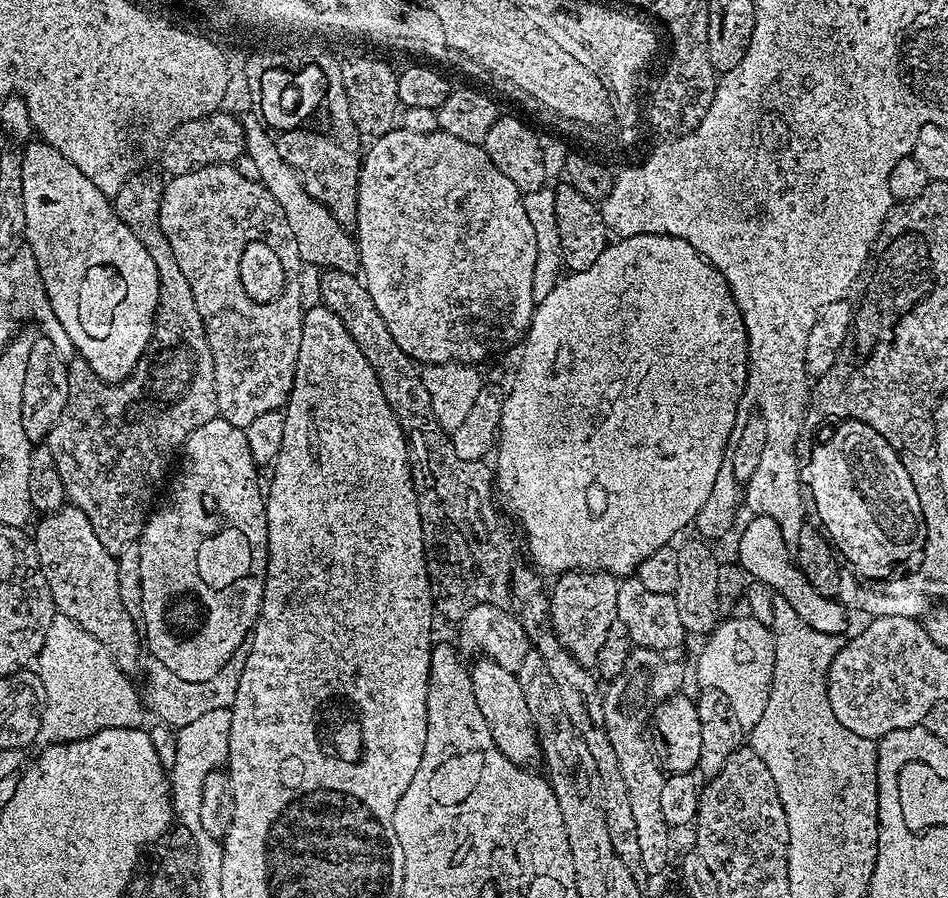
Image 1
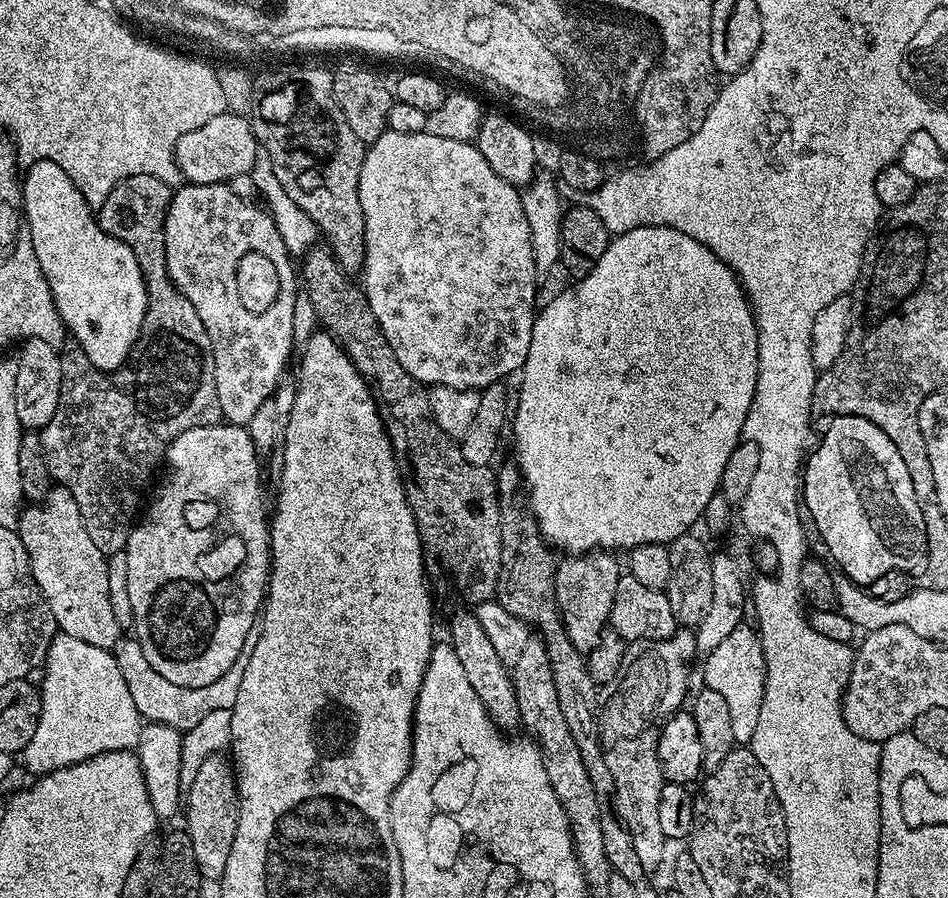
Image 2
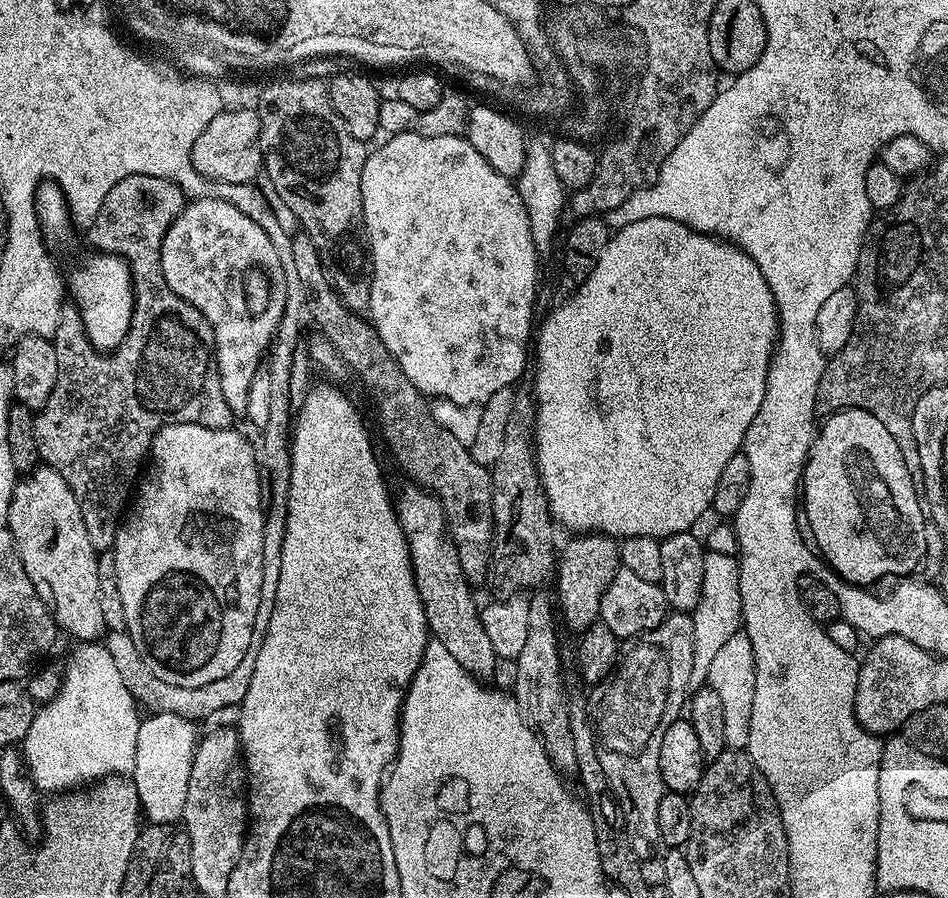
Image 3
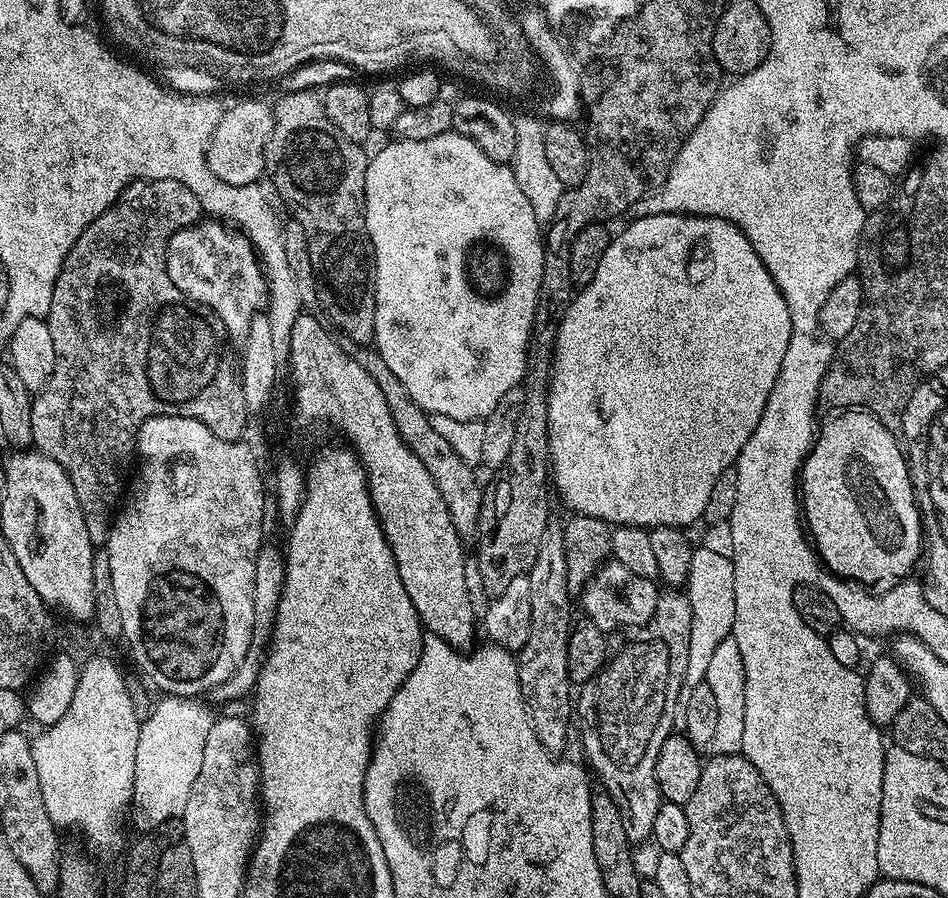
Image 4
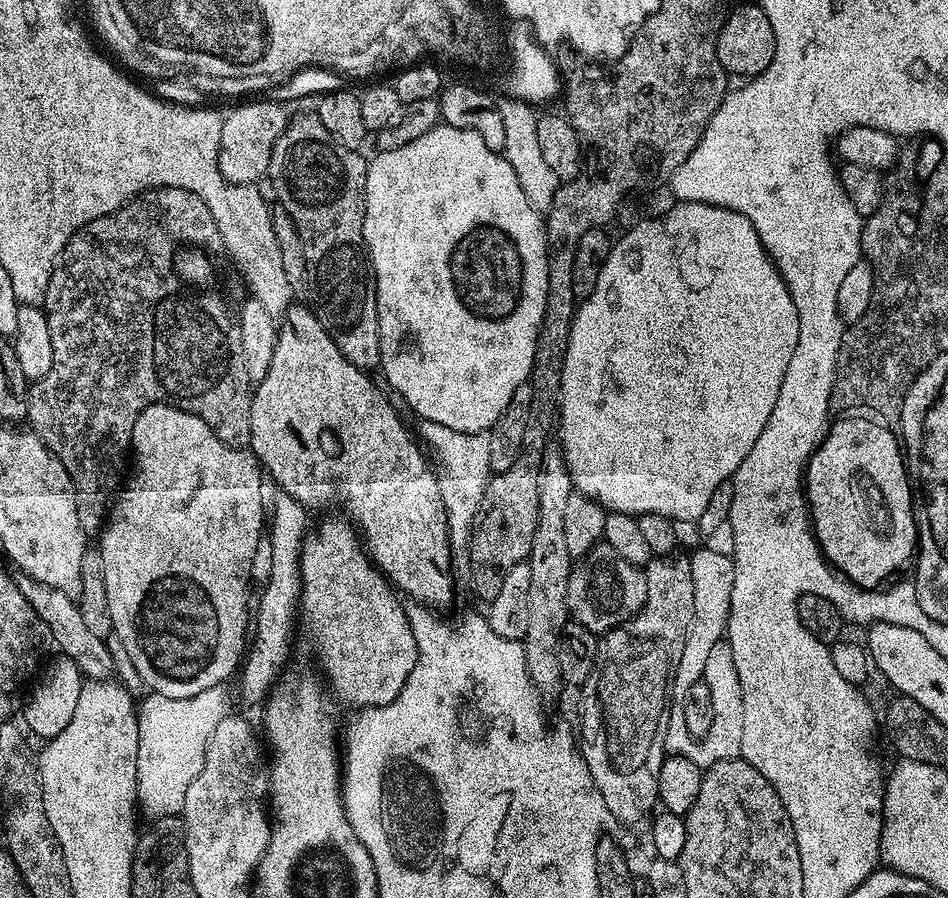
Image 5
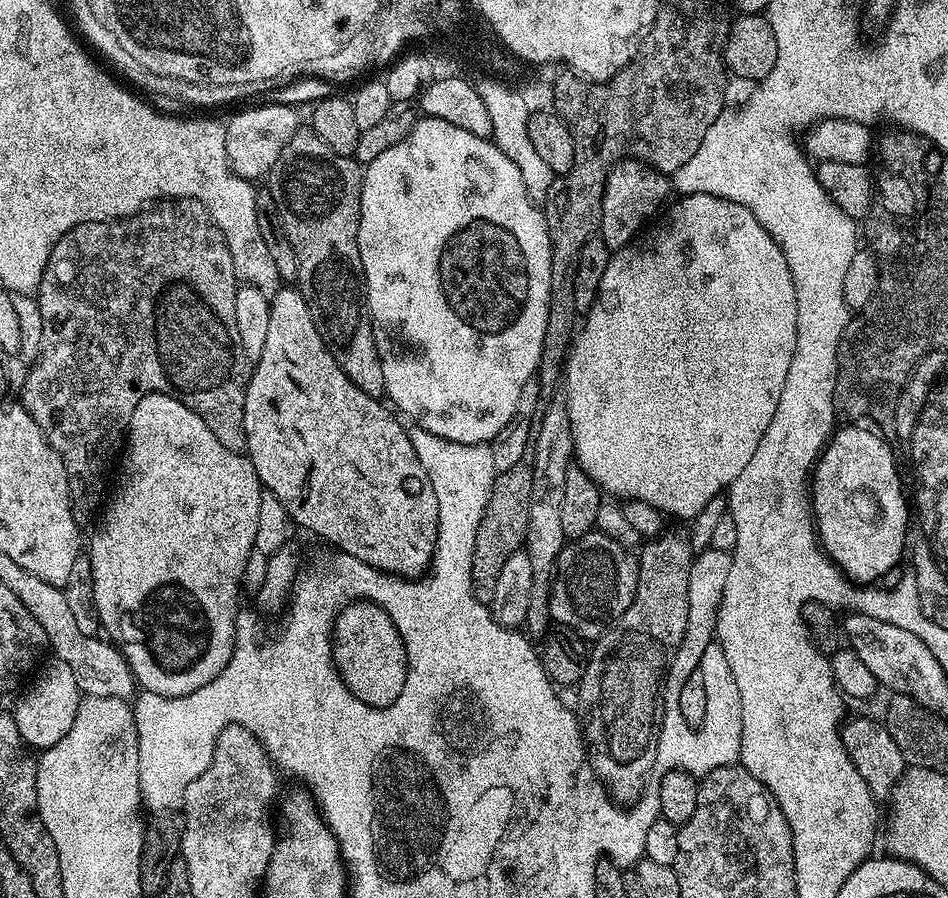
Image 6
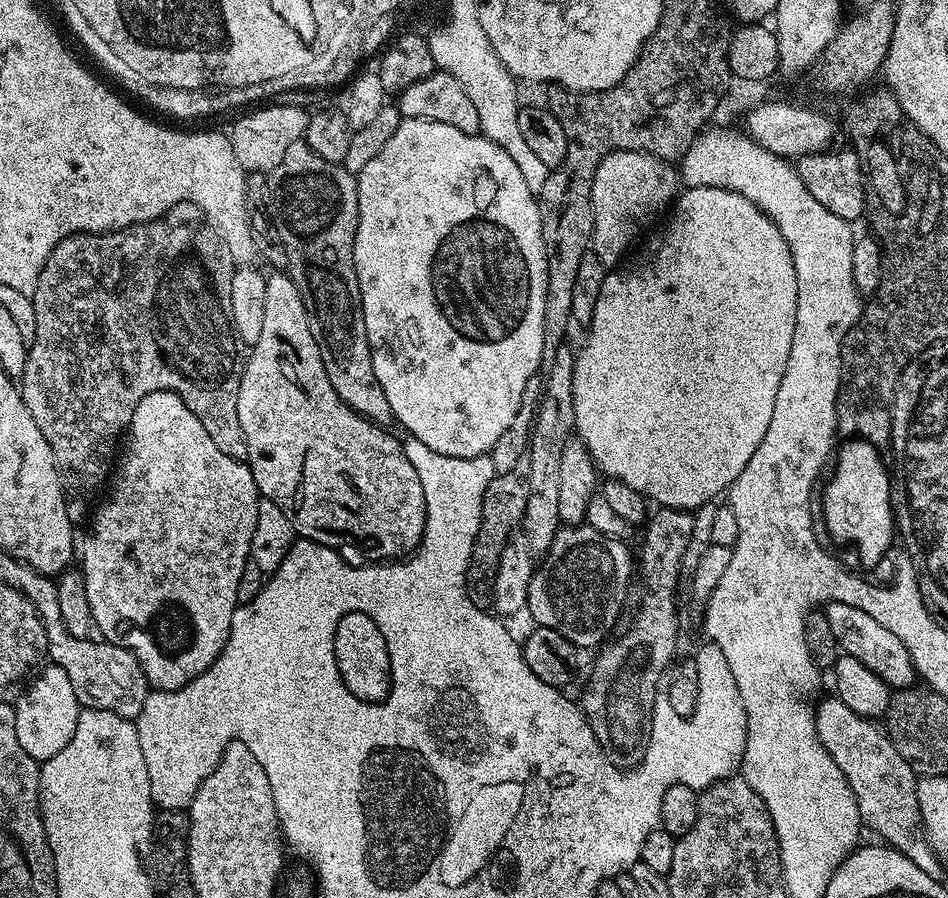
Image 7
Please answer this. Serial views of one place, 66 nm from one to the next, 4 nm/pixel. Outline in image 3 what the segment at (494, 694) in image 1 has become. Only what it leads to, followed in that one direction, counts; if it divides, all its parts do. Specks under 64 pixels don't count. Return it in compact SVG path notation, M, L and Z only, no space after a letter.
M411 486L405 490L401 496L395 497L396 515L400 518L400 525L404 531L404 536L408 540L408 553L412 559L412 573L416 579L416 589L420 595L420 600L424 604L424 613L428 623L429 633L435 639L450 650L450 655L454 657L454 662L462 666L472 676L481 681L491 681L491 676L496 672L498 657L494 650L494 642L489 628L482 626L480 608L476 600L472 597L473 585L464 577L464 571L460 565L460 559L456 553L456 548L452 544L452 539L448 537L448 526L444 522L444 511L437 502L435 496L430 492L425 492L419 486Z

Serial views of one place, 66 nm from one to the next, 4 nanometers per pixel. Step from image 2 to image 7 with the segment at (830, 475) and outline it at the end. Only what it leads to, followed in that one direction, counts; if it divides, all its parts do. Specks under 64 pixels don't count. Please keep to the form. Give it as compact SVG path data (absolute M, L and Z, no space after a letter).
M849 439L835 453L836 469L824 488L824 524L828 532L840 544L849 544L864 564L876 564L892 548L892 539L897 539L898 525L894 511L894 480L890 471L880 468L881 449L865 440Z

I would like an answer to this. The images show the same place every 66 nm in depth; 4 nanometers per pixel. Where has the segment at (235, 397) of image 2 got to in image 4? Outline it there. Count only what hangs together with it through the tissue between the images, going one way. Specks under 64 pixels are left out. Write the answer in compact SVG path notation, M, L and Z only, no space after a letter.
M204 218L178 230L166 246L166 270L170 274L170 282L174 282L174 286L178 286L178 290L182 290L182 294L188 299L205 304L220 319L229 337L244 338L246 336L250 330L251 320L255 318L252 308L261 302L262 284L258 280L264 276L258 276L256 268L259 264L254 262L260 262L260 257L257 256L251 242L244 237L244 233L233 230L227 223L215 218Z

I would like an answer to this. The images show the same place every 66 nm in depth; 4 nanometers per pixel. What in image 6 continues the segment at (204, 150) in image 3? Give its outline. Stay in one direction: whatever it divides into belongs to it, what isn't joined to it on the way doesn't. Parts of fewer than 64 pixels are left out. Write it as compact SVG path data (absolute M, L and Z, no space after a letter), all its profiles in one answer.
M267 102L261 104L261 108L248 108L238 113L226 124L226 158L234 174L253 182L259 181L259 176L260 179L267 177L274 162L278 162L278 154L282 154L282 146L286 146L286 142L290 142L290 138L294 138L301 127L295 107Z

